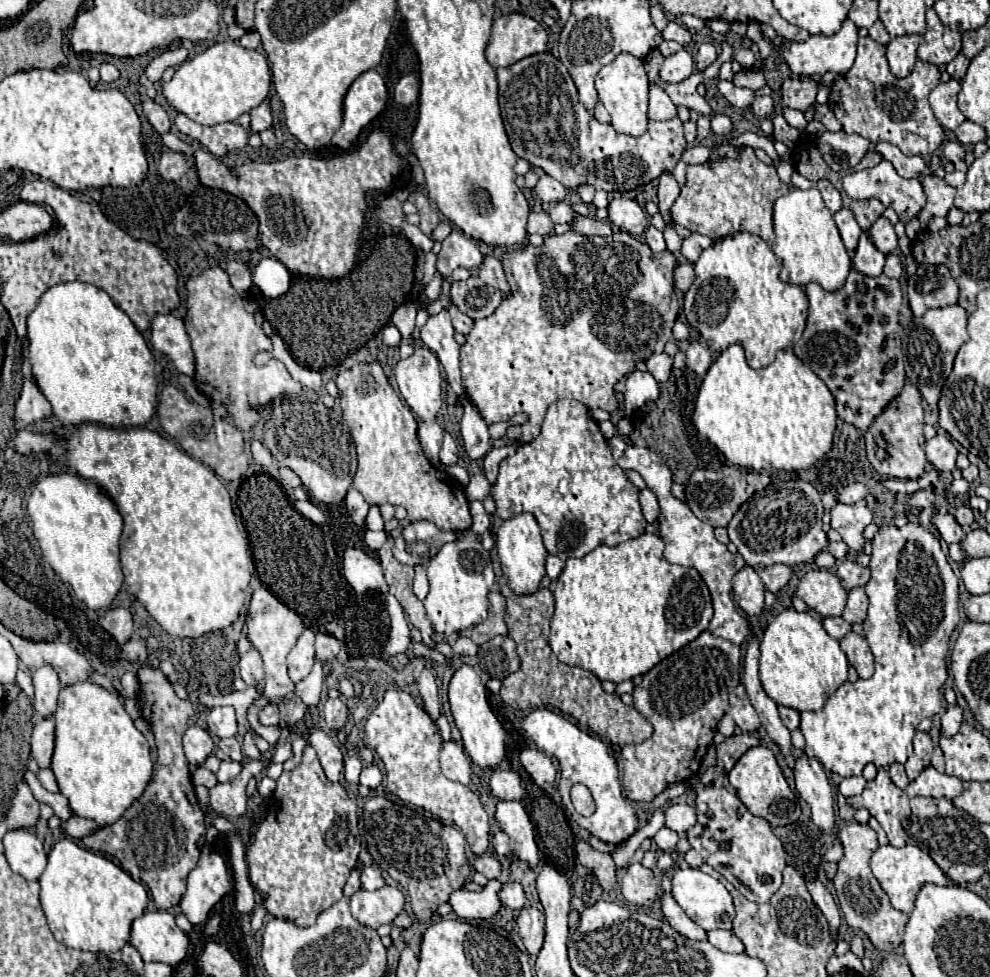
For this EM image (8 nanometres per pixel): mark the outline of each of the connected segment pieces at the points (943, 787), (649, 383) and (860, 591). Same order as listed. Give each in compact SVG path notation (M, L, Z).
M932 765L926 767L906 787L906 795L908 797L924 795L924 797L946 797L946 799L954 799L958 793L962 793L962 779L950 777L946 773L940 773Z
M632 371L626 379L626 393L624 393L626 415L630 417L632 411L640 409L646 401L656 401L658 393L660 393L658 381L648 371Z
M854 587L848 593L848 605L844 609L844 619L848 623L862 623L866 617L866 609L868 609L868 597L864 587Z

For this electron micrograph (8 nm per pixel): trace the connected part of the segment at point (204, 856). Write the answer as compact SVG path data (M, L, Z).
M208 845L200 851L196 869L188 875L188 889L182 895L180 909L192 925L204 925L210 909L232 891L232 877L224 859Z

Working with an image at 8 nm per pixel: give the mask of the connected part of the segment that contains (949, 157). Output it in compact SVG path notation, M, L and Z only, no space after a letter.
M948 141L942 149L942 157L946 161L952 161L952 163L958 163L964 159L964 145L958 143L958 141Z

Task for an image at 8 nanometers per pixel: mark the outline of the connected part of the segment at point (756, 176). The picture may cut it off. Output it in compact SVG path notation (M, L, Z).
M742 147L736 159L720 157L704 165L688 165L686 185L682 187L680 197L672 205L670 213L678 225L706 235L712 241L736 231L748 231L772 245L772 203L788 191L790 187L778 179L774 165L758 161L752 147Z

